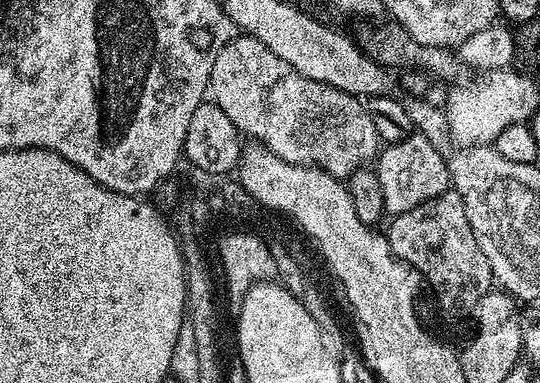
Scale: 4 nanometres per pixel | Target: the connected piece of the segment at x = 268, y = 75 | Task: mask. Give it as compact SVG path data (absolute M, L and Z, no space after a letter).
M258 39L238 42L228 42L216 53L208 95L228 113L239 132L276 153L276 157L319 167L343 181L349 180L353 171L363 170L369 159L377 160L380 140L376 125L372 125L369 106L359 96L301 75Z

